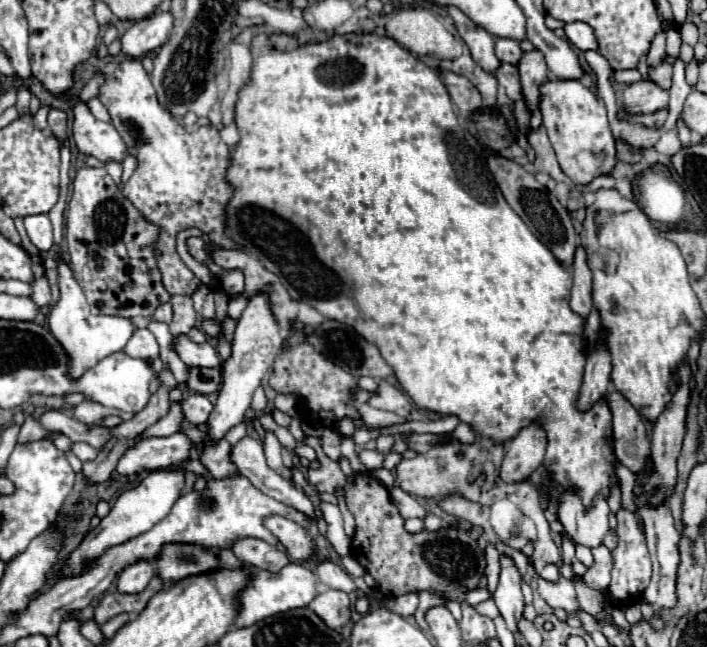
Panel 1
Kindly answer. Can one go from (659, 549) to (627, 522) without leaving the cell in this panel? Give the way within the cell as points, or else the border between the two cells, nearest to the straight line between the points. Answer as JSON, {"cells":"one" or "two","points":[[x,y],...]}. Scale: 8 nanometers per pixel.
{"cells":"two","points":[[640,600],[643,595],[643,592],[647,589],[647,586],[650,584],[652,578],[652,562],[648,551],[646,537],[644,537],[643,527]]}

